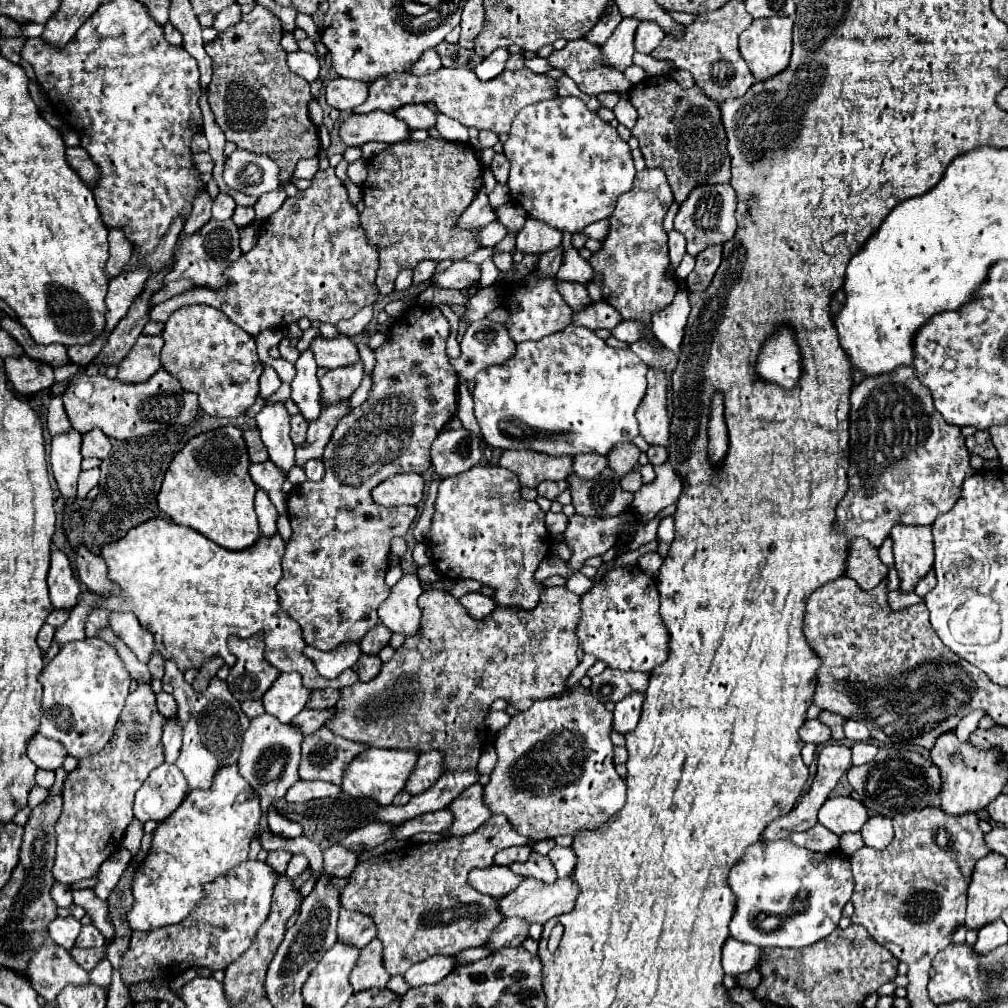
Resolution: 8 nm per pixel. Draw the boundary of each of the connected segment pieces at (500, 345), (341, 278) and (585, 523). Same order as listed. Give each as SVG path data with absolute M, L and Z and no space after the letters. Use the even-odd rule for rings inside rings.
M487 317L475 321L467 327L461 339L461 357L453 361L455 371L469 383L479 371L491 365L501 365L515 353L515 343L511 341L505 325L493 323Z
M329 167L327 171L319 171L313 177L313 185L307 191L299 191L295 197L287 197L281 209L261 225L257 245L249 253L243 253L239 261L231 263L231 267L227 267L227 289L213 291L195 287L193 291L185 291L155 305L149 319L159 319L161 323L165 323L175 309L191 303L205 303L223 311L235 325L239 325L253 337L265 329L283 329L303 317L335 325L337 321L351 319L359 309L371 305L377 299L379 291L375 287L375 271L377 247L371 247L367 243L365 231L359 223L359 211L349 203L347 189L337 179L335 169Z
M627 509L625 513L613 517L613 519L601 519L601 517L583 517L573 515L569 519L569 527L565 531L567 545L573 551L571 565L579 569L585 559L603 555L607 549L611 549L617 543L619 527L623 523L633 521L633 511Z

